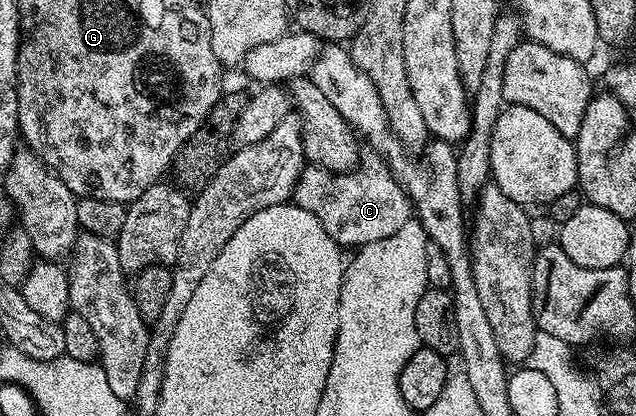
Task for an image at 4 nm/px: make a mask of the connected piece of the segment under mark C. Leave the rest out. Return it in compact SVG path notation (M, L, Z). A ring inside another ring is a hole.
M316 165L304 166L293 196L295 205L313 213L329 237L347 249L381 241L389 233L397 233L413 217L411 199L390 170L374 171L371 167L359 170L347 169L340 173Z

